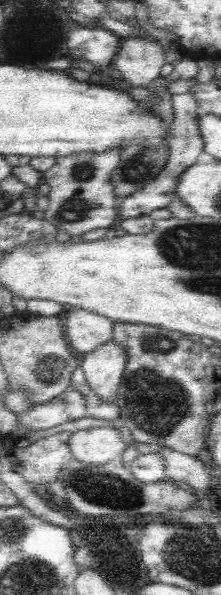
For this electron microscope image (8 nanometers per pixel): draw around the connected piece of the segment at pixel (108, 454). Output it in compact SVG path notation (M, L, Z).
M90 427L71 433L70 452L84 468L119 462L127 444L112 427Z

